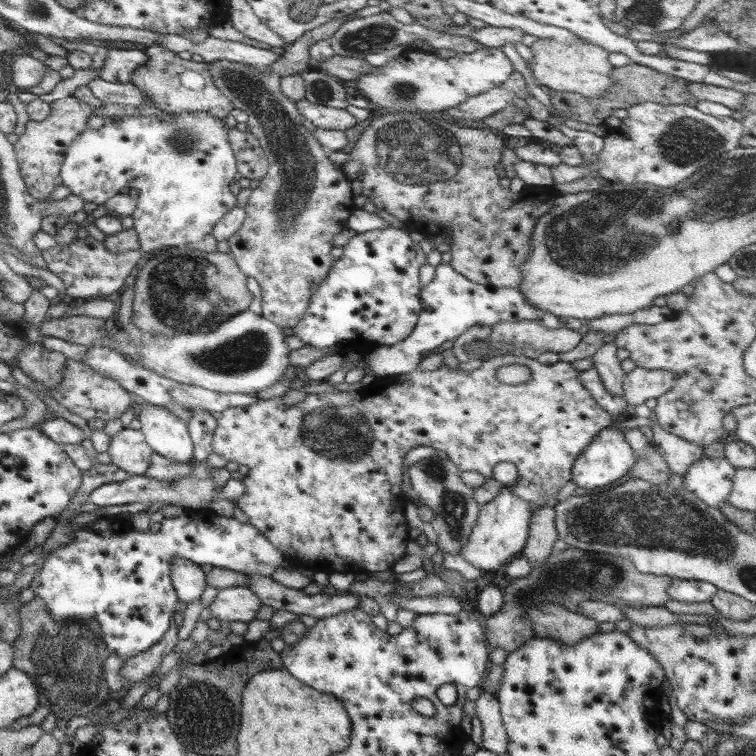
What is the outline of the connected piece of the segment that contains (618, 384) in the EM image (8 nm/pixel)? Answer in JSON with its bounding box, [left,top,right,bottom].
[589,341,624,398]

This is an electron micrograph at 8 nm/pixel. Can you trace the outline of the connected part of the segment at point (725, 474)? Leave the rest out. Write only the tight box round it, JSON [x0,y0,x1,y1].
[682,456,735,508]

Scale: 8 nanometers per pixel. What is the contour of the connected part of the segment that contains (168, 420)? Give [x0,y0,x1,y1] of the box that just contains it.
[135,403,193,464]

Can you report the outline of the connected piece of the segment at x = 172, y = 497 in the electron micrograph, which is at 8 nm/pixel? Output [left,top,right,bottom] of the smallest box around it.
[87,463,217,508]

